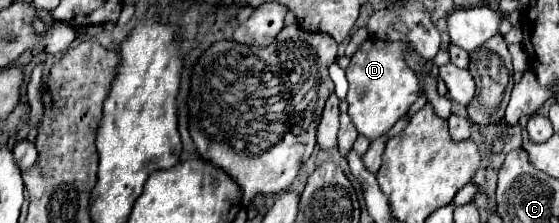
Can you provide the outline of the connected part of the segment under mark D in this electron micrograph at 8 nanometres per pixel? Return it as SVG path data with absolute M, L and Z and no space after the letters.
M368 37L362 41L358 51L354 53L350 67L346 69L346 79L350 83L348 89L348 115L352 117L360 135L370 141L388 133L390 127L408 113L410 105L418 99L418 79L416 73L406 65L402 57L404 43L402 41L382 41Z

